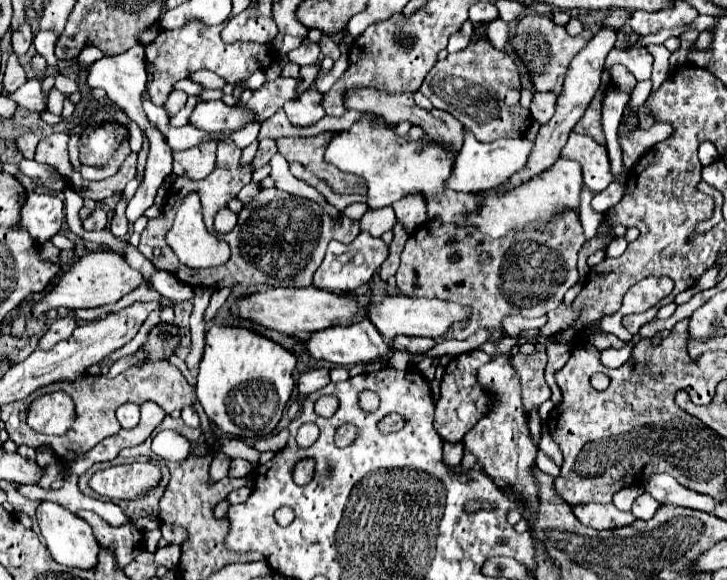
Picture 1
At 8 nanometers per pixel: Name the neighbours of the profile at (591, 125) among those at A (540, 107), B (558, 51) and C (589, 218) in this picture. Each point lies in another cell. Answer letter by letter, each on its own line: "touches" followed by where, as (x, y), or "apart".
A: apart
B: apart
C: apart

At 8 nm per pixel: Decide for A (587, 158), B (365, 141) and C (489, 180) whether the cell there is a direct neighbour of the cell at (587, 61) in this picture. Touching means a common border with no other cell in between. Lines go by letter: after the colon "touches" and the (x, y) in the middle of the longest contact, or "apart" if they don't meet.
A: touches (565, 143)
B: touches (528, 179)
C: touches (521, 169)

